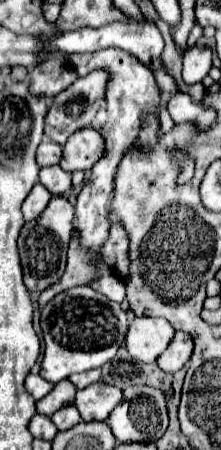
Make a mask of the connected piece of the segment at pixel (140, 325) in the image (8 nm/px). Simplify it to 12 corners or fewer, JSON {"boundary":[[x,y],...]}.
{"boundary":[[133,319],[125,345],[135,361],[155,363],[175,329],[165,319]]}

